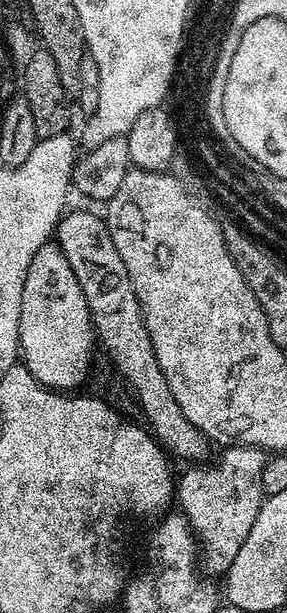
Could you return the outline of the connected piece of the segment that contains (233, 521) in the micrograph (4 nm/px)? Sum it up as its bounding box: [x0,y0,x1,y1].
[175,445,267,576]

